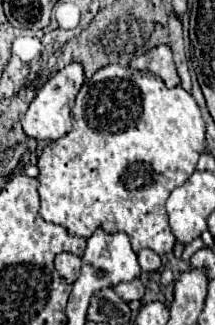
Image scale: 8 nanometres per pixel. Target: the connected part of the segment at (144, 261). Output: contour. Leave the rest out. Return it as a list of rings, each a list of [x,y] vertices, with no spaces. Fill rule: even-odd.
[[[141,250],[137,252],[139,256],[139,266],[143,272],[155,272],[161,268],[161,258],[157,254],[153,254],[153,250]]]

